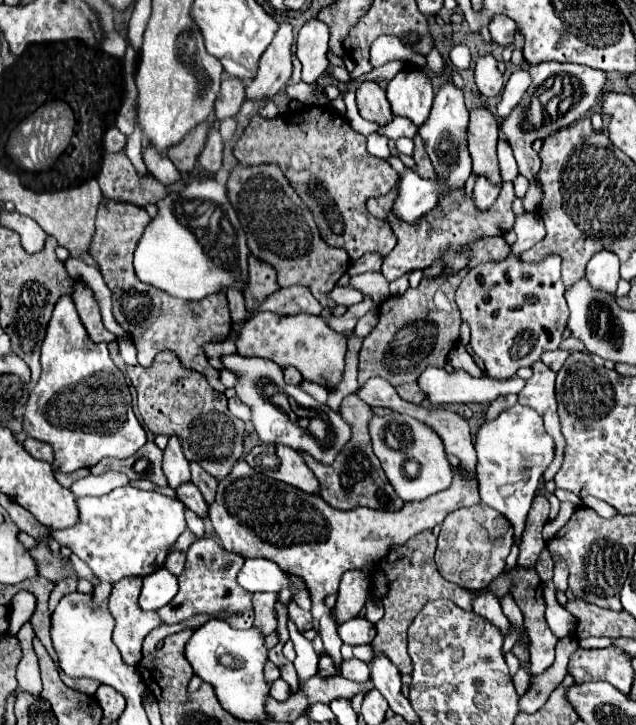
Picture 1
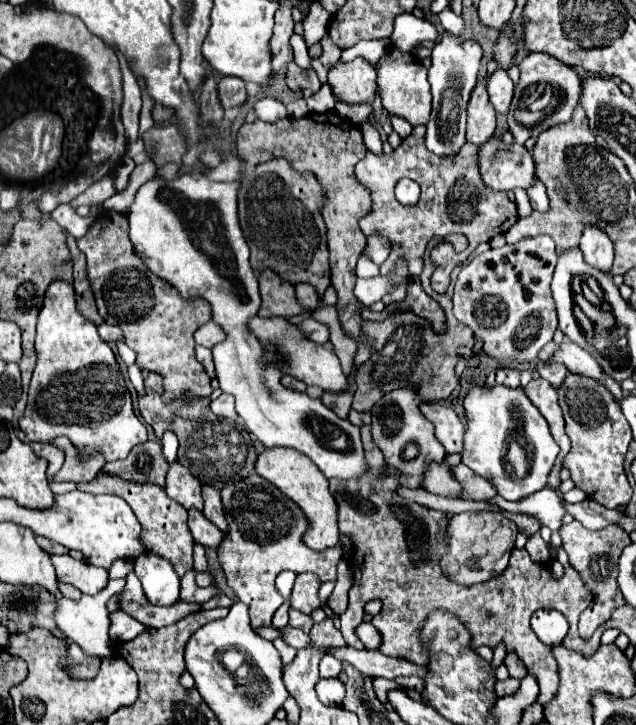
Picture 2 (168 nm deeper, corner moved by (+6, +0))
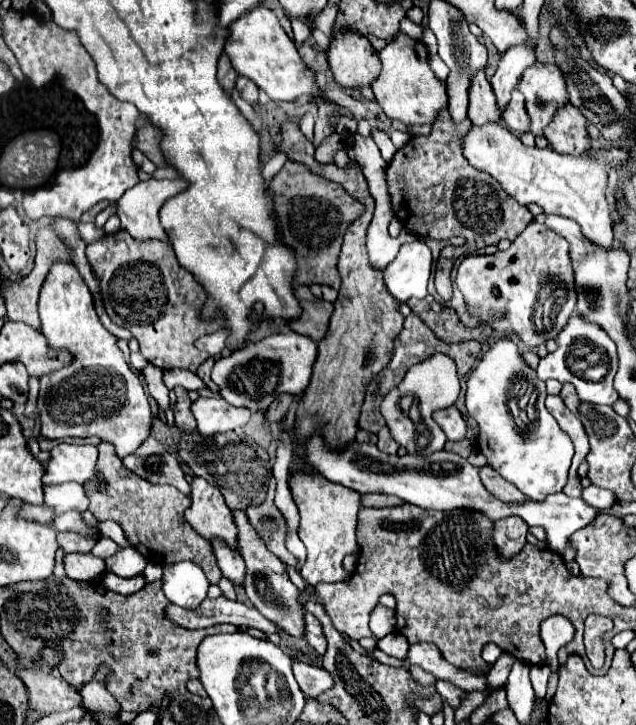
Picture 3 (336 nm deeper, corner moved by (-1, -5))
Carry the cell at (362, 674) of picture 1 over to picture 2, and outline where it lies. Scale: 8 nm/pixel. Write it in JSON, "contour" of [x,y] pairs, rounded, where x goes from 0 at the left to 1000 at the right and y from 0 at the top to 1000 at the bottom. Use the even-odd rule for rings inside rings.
{"contour":[[[511,905],[502,916],[502,930],[505,935],[530,935],[536,927],[536,913],[524,905]]]}

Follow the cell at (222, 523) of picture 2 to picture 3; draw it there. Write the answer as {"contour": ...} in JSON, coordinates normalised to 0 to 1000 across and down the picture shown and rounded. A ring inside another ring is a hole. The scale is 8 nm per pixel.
{"contour":[[[365,705],[368,710],[368,724],[374,730],[374,741],[371,741],[371,757],[377,760],[377,766],[384,768],[387,777],[387,796],[384,796],[384,812],[387,821],[393,826],[393,832],[425,857],[431,857],[434,862],[443,862],[443,868],[459,876],[459,879],[475,879],[478,868],[475,868],[475,851],[478,851],[478,837],[469,834],[465,823],[469,823],[469,810],[456,801],[450,782],[440,771],[428,768],[428,763],[421,763],[421,757],[415,754],[415,749],[409,746],[409,741],[403,741],[403,732],[396,730],[396,724],[390,724],[390,716],[384,713],[384,705]]]}

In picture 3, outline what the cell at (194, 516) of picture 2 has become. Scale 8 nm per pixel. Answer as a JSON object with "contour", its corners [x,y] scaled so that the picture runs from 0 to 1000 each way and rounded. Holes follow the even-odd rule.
{"contour":[[[333,741],[330,752],[333,752],[336,768],[343,774],[343,782],[346,782],[349,793],[358,796],[362,801],[381,807],[381,801],[384,801],[384,774],[381,774],[377,763],[362,757],[355,752],[355,746],[346,746],[346,741]]]}

